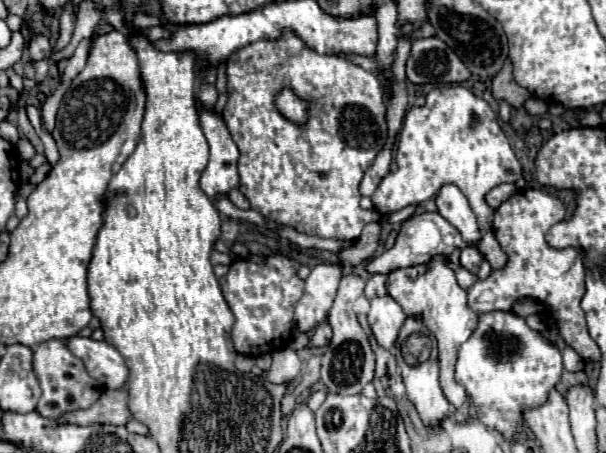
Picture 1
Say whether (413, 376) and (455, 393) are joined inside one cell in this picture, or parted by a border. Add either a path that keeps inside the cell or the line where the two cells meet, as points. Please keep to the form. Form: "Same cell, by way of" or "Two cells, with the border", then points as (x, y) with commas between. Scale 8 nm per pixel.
Two cells, with the border (437, 349), (439, 351), (438, 361), (440, 387), (442, 388), (442, 391), (444, 392), (446, 399), (448, 399), (448, 401), (451, 403), (453, 409)

